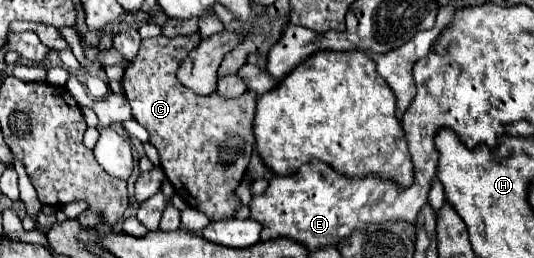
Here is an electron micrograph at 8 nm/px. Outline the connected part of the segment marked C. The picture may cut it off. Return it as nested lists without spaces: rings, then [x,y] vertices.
[[[198,34],[178,36],[178,38],[158,36],[158,38],[142,40],[136,60],[124,72],[122,86],[132,106],[132,116],[138,124],[142,124],[150,132],[150,144],[158,148],[162,170],[172,182],[176,194],[180,194],[190,208],[204,212],[210,220],[226,220],[226,218],[234,218],[236,212],[240,210],[240,198],[236,196],[236,188],[240,186],[252,156],[252,146],[254,146],[252,122],[254,122],[256,94],[244,92],[238,100],[222,100],[216,92],[210,96],[198,96],[188,88],[182,88],[174,72],[180,60],[186,58],[186,54],[198,42],[200,42]]]

